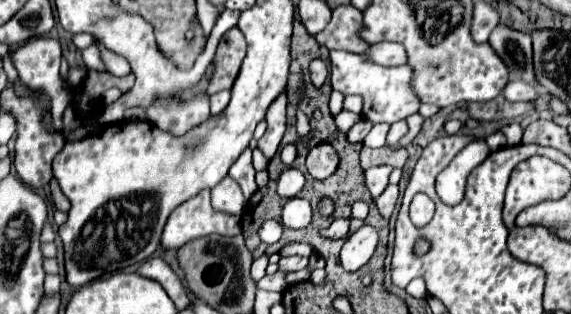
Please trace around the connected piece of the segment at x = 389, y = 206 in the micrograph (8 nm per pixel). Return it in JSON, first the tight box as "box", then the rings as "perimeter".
{"box":[376,185,398,219],"perimeter":[[[388,185],[386,191],[376,199],[376,207],[384,219],[388,219],[392,215],[392,211],[396,207],[396,199],[398,199],[398,185]]]}

